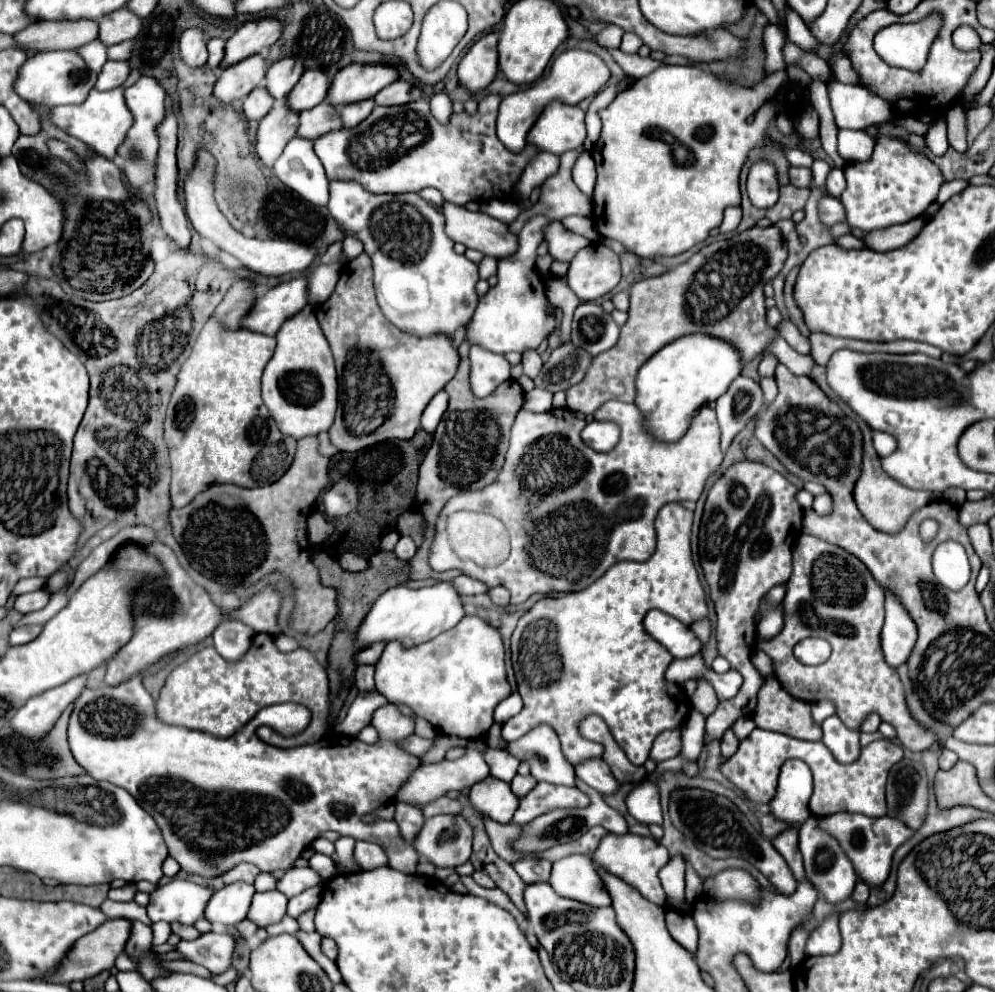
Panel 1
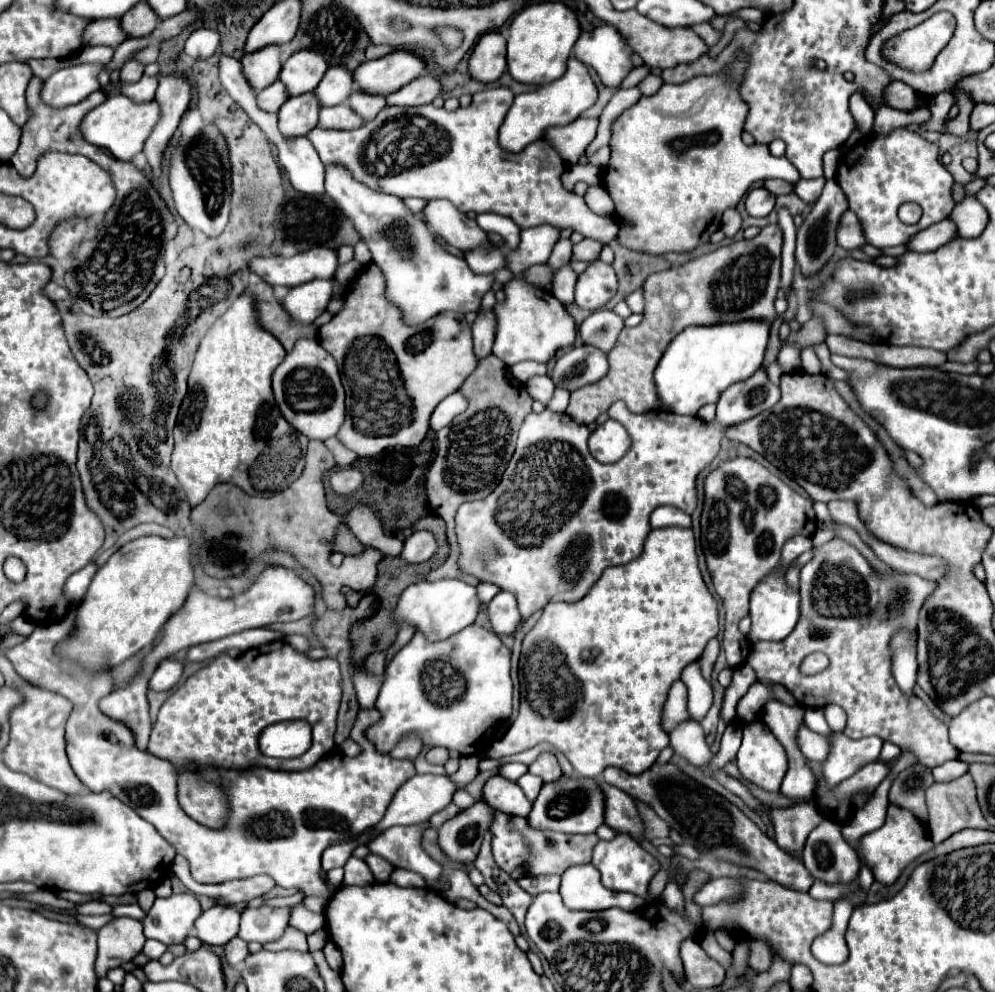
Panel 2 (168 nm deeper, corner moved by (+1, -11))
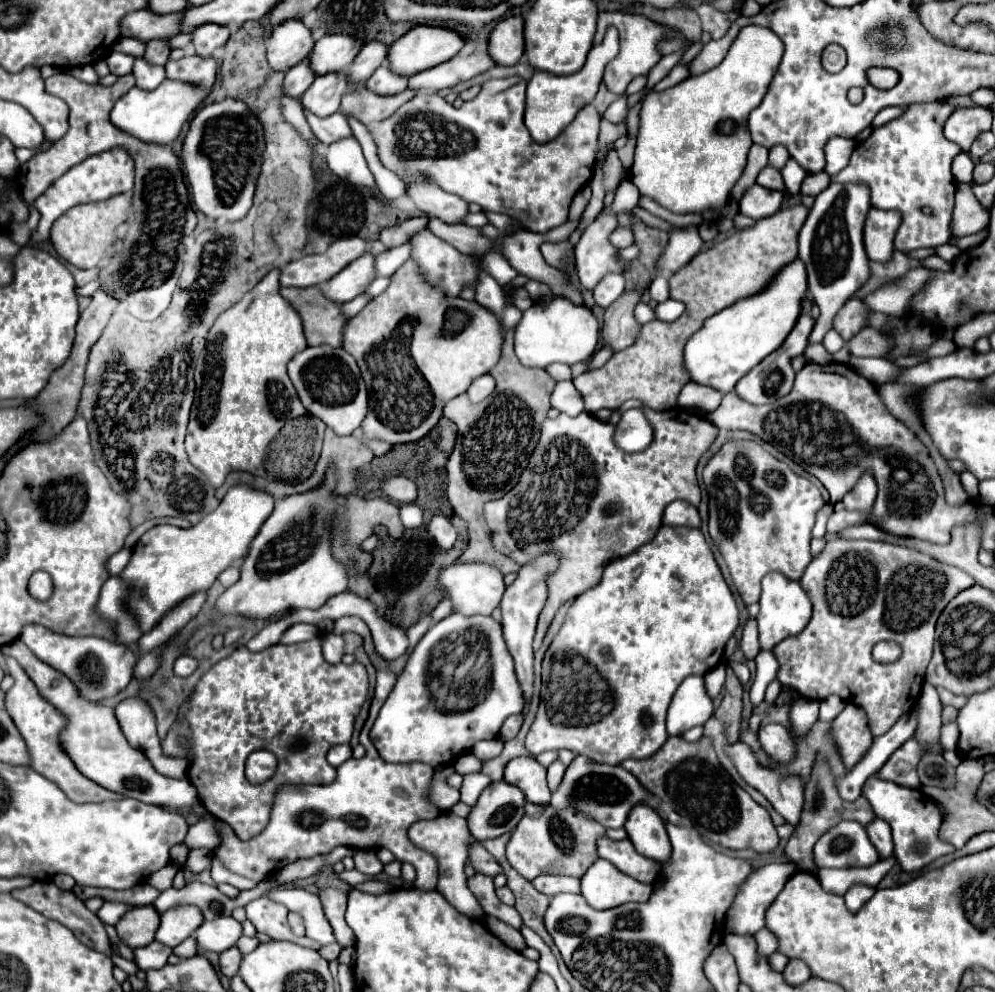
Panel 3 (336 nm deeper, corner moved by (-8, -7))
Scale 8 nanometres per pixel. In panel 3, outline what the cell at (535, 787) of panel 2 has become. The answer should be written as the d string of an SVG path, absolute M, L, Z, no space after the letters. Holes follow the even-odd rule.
M558 760L548 766L548 786L550 786L550 790L558 790L564 772L566 772L566 764L562 764Z

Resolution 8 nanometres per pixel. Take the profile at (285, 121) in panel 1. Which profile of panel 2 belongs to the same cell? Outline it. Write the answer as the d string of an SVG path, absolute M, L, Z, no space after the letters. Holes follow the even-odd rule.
M313 92L289 98L285 106L281 106L281 110L277 112L279 130L285 138L307 136L309 130L317 126L317 114L319 114L319 102Z

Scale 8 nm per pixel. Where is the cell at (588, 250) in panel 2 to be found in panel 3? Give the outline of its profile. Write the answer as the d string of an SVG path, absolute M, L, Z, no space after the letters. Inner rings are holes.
M618 226L618 228L612 232L610 240L612 240L614 246L620 246L620 248L628 248L628 246L632 246L632 244L634 244L632 228L622 228L622 226Z

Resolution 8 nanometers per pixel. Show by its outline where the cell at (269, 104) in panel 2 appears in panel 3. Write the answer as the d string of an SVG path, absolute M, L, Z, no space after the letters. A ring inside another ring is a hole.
M304 58L300 64L296 64L294 68L290 68L286 72L286 82L284 82L284 92L290 94L292 98L296 96L302 96L304 90L314 82L316 74L314 70L310 68L310 60Z

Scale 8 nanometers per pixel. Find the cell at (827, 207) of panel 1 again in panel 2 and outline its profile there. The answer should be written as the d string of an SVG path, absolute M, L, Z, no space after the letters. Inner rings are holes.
M847 210L841 216L839 228L837 228L837 244L845 250L853 250L853 248L859 248L861 244L865 244L861 224L859 224L857 216L851 210Z

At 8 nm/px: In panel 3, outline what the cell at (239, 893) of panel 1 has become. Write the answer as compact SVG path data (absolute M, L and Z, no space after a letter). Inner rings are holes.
M232 916L204 922L194 932L194 938L202 950L218 952L218 954L232 948L240 936L242 936L242 926Z

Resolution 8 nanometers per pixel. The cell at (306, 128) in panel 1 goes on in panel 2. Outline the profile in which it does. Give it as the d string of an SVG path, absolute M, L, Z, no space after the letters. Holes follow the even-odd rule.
M339 104L339 106L335 106L335 108L321 108L317 128L351 130L351 128L359 128L361 124L363 124L361 118L359 118L349 106Z

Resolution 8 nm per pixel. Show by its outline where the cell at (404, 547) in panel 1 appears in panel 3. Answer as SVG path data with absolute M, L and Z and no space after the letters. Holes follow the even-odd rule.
M434 516L432 522L428 524L428 532L434 536L436 544L438 544L440 548L444 548L444 550L452 548L452 544L454 544L456 538L458 538L456 528L452 526L450 518L446 518L446 516Z

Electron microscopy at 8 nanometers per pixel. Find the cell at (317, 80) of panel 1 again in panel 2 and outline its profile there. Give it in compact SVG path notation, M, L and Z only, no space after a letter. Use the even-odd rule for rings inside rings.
M329 68L325 72L325 78L313 90L313 94L317 94L317 98L321 100L321 108L343 104L351 92L353 92L353 80L351 72L345 68Z

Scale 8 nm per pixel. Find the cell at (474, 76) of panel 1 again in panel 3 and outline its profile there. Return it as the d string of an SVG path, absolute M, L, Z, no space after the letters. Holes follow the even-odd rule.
M510 16L496 24L490 34L490 56L500 66L514 66L524 54L524 20Z

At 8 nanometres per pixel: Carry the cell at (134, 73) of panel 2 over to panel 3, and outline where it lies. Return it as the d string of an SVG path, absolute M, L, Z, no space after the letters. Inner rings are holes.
M154 38L154 40L150 40L150 42L146 44L146 54L144 54L144 58L146 58L146 62L150 62L150 64L160 64L160 66L164 66L164 64L168 62L170 50L172 50L172 48L170 48L168 40Z

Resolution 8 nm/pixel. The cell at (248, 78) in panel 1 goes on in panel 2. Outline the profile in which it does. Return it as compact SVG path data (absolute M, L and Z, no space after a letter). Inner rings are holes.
M267 46L259 52L245 54L241 58L243 74L245 78L249 78L249 84L253 84L257 92L261 92L265 86L273 84L279 78L279 70L281 70L279 56L281 56L279 46Z

